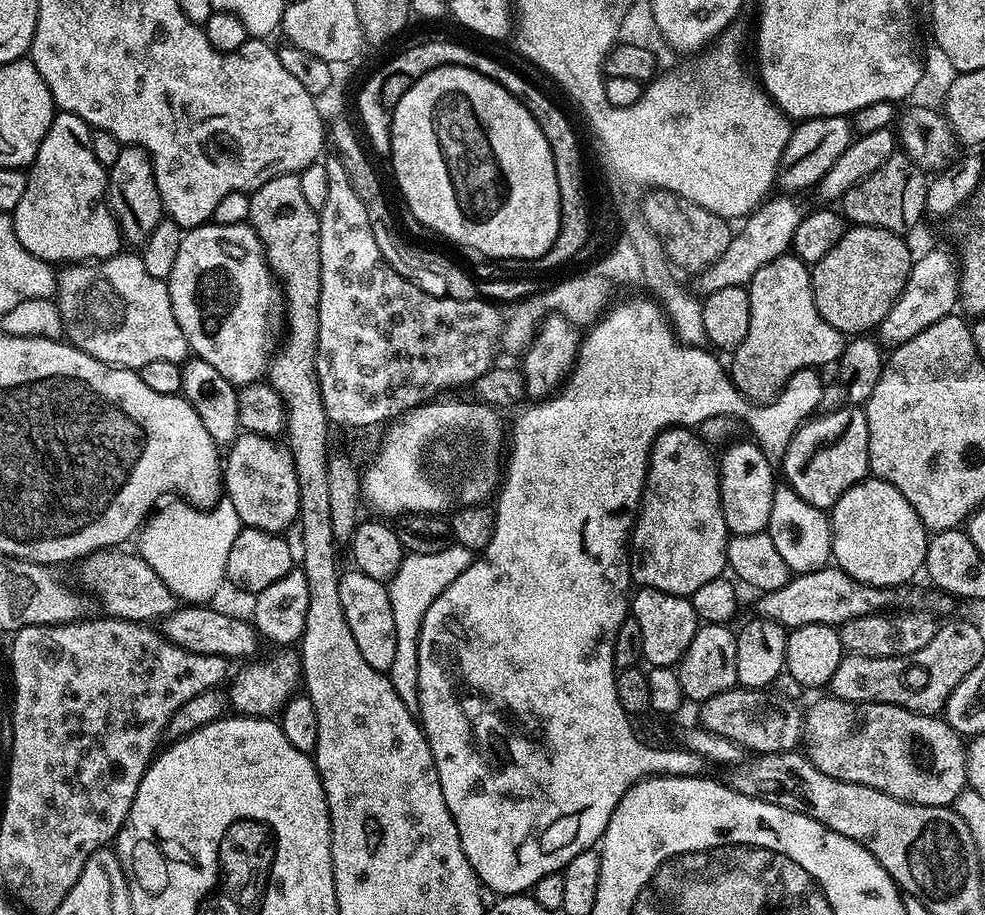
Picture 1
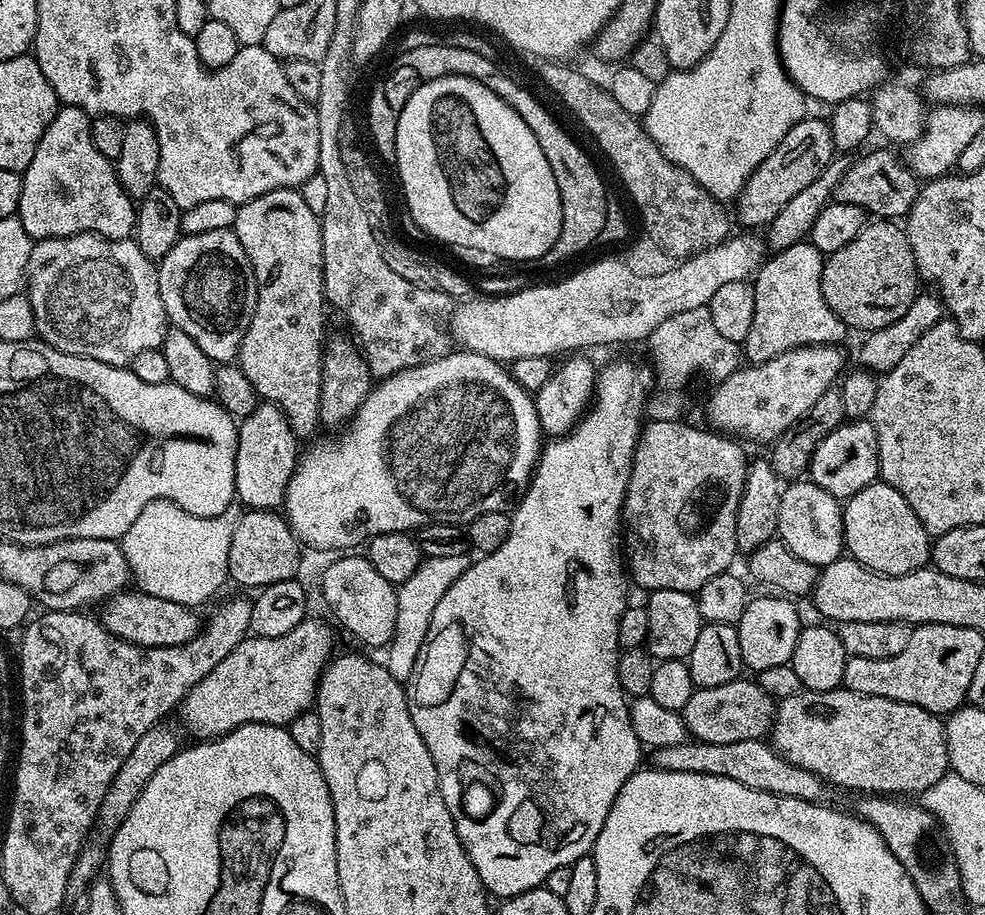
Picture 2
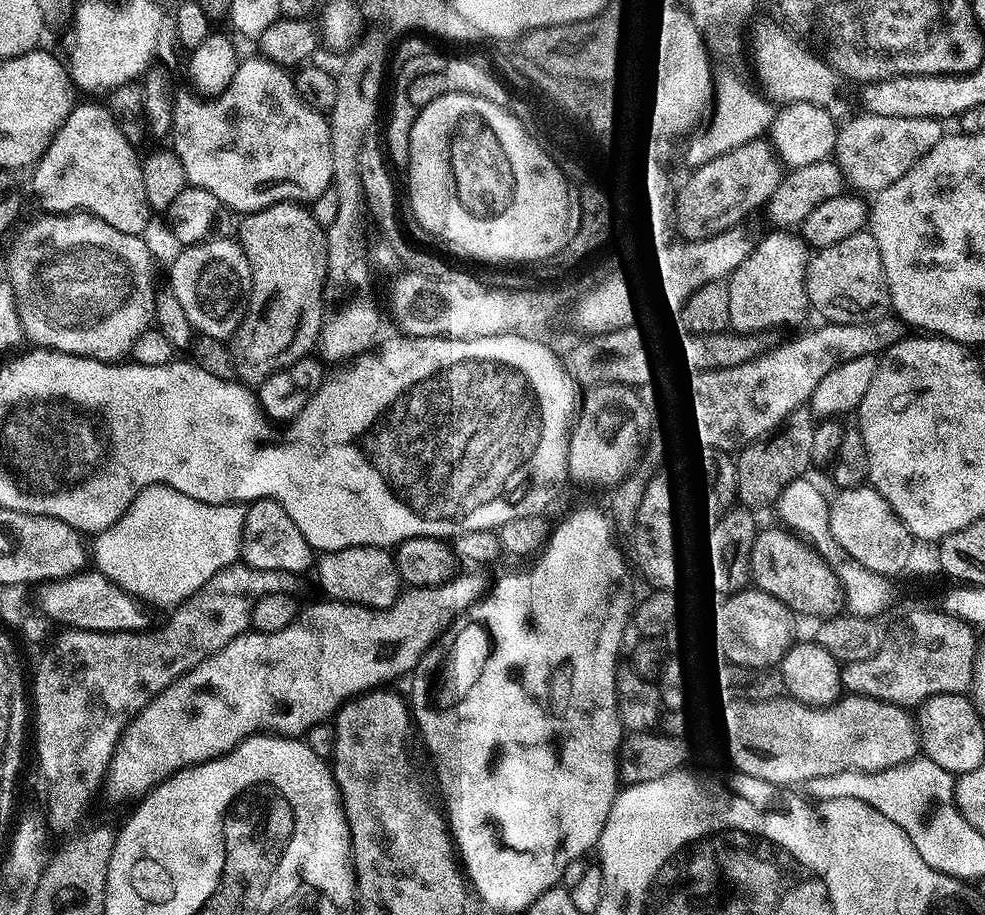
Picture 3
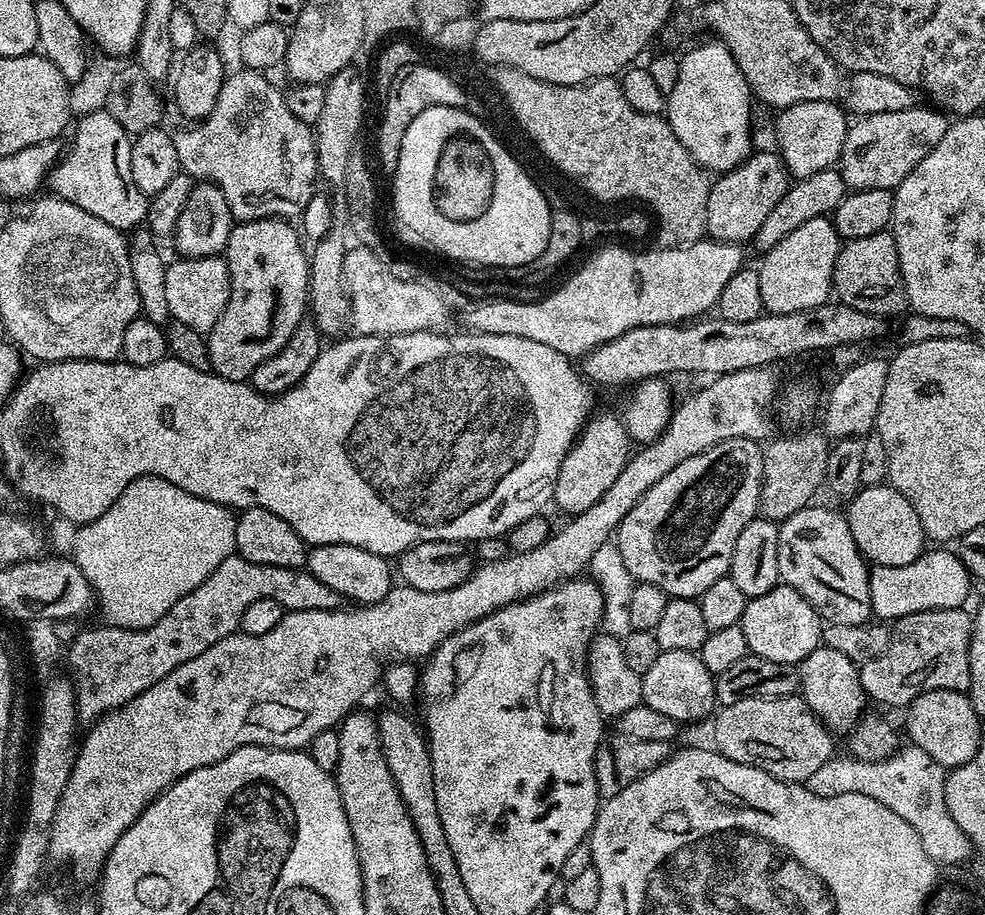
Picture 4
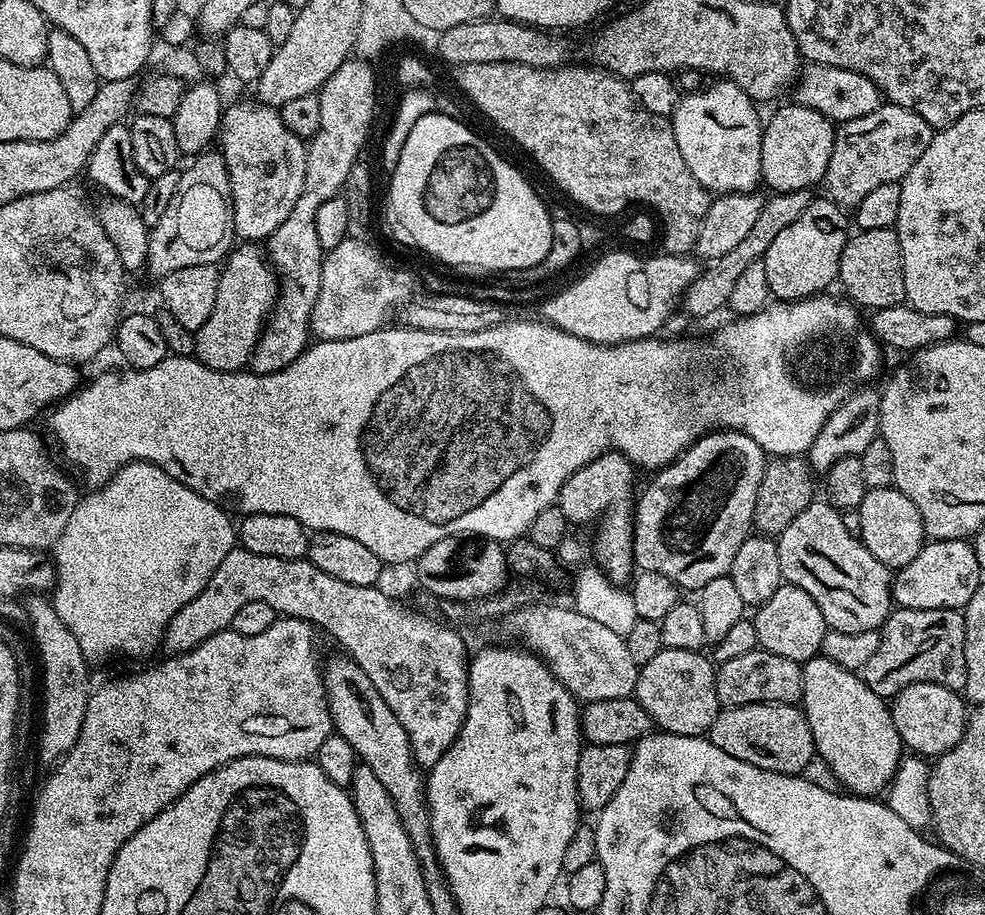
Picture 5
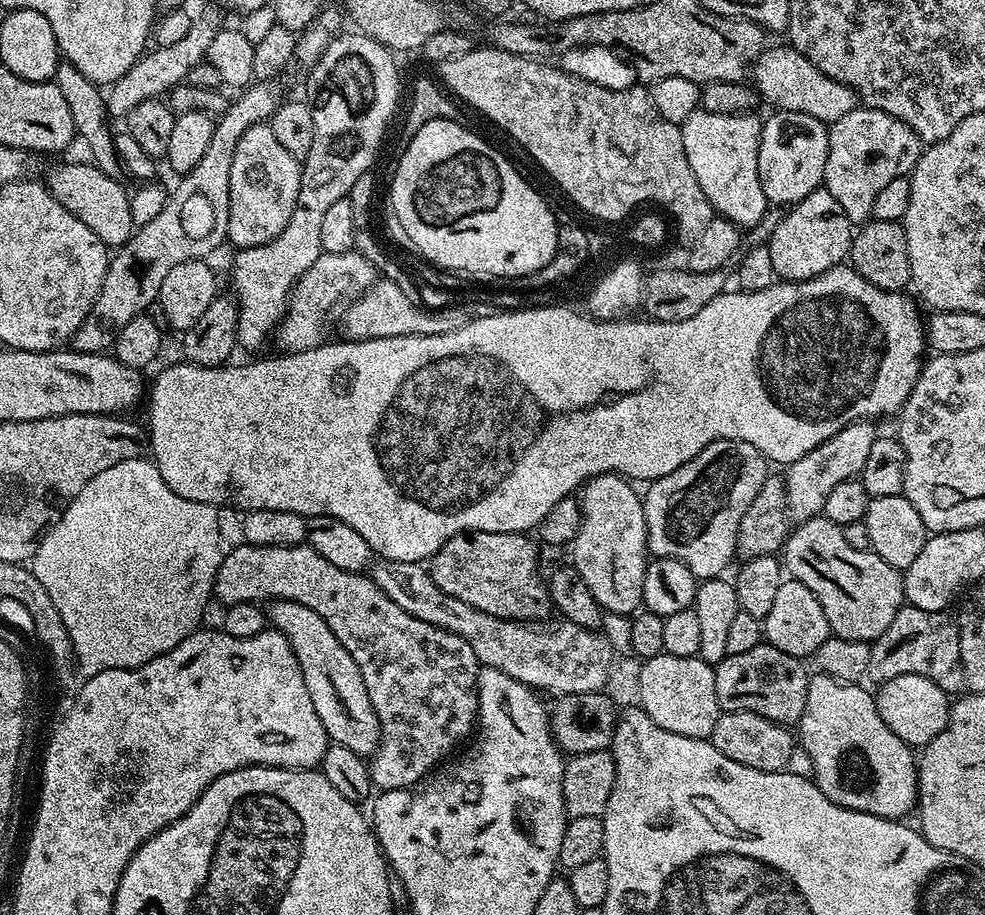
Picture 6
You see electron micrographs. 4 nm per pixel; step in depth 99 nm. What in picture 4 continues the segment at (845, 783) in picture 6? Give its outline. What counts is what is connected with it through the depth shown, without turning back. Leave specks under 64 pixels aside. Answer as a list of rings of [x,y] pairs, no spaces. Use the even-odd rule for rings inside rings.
[[[818,647],[801,660],[798,665],[800,673],[799,695],[810,706],[812,713],[824,721],[829,732],[839,734],[851,733],[865,715],[866,697],[864,687],[860,681],[858,665],[846,654],[838,654],[838,650],[830,650],[826,647]]]

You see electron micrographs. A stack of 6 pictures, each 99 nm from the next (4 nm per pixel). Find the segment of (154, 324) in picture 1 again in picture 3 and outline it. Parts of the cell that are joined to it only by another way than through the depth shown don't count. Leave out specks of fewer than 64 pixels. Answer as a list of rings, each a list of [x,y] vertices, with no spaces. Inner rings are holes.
[[[70,212],[67,214],[44,214],[41,220],[33,222],[24,229],[12,246],[8,256],[8,273],[6,279],[16,295],[18,318],[22,322],[25,337],[38,348],[50,348],[53,352],[69,352],[75,356],[89,356],[95,360],[120,362],[131,353],[134,342],[147,328],[153,327],[156,319],[156,272],[152,269],[152,252],[148,249],[147,239],[134,234],[122,234],[122,230],[114,230],[114,226],[106,226],[102,218],[91,216],[89,212]]]

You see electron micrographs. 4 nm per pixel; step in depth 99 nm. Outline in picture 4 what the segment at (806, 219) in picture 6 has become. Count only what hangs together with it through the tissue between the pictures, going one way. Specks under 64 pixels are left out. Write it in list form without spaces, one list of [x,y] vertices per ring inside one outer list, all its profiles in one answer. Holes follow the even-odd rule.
[[[815,216],[810,222],[802,222],[798,230],[790,230],[778,246],[763,253],[764,261],[758,264],[758,287],[762,289],[765,313],[794,314],[829,303],[832,271],[841,247],[835,223],[828,216]]]

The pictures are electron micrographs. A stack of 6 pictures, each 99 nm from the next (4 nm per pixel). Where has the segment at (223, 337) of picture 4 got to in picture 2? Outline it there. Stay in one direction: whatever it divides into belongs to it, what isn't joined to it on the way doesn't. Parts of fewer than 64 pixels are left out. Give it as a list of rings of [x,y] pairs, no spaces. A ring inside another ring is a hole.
[[[279,188],[239,205],[231,229],[238,242],[242,242],[242,250],[246,250],[246,258],[250,258],[250,266],[256,279],[254,314],[238,349],[240,369],[242,374],[246,374],[246,378],[250,378],[250,386],[254,386],[261,401],[276,404],[284,411],[297,441],[311,441],[316,428],[321,427],[322,357],[326,347],[324,247],[320,217],[317,212],[310,210],[310,206],[306,206],[306,201],[297,189]]]

